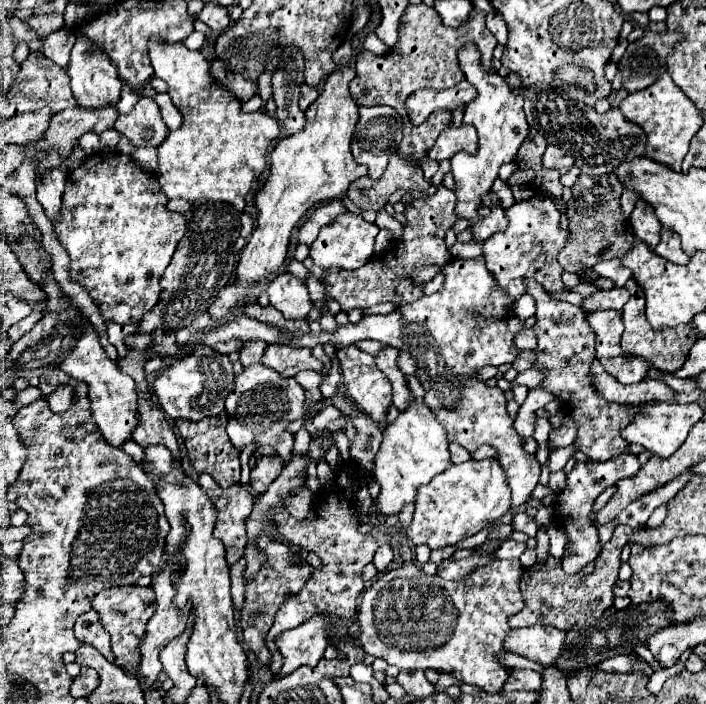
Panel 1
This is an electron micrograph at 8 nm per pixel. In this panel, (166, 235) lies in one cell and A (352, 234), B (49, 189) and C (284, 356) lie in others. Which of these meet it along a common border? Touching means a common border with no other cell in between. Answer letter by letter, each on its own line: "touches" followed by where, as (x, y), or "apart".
A: apart
B: touches (61, 199)
C: apart

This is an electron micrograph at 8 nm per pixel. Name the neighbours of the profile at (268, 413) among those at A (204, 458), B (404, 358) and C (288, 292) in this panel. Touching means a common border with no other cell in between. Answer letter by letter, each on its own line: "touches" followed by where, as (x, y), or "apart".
A: touches (228, 434)
B: apart
C: apart

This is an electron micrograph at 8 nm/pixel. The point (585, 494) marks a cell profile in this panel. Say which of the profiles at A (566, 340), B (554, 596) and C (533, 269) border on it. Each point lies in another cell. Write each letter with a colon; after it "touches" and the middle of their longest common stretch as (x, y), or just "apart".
A: touches (608, 459)
B: touches (565, 571)
C: apart

